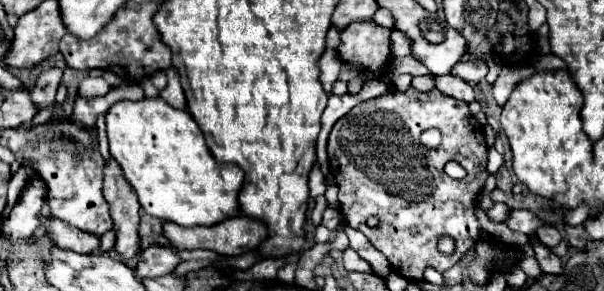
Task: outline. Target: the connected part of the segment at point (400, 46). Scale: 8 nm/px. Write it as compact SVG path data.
M394 29L390 36L392 55L394 57L404 57L410 55L410 40L402 33Z

